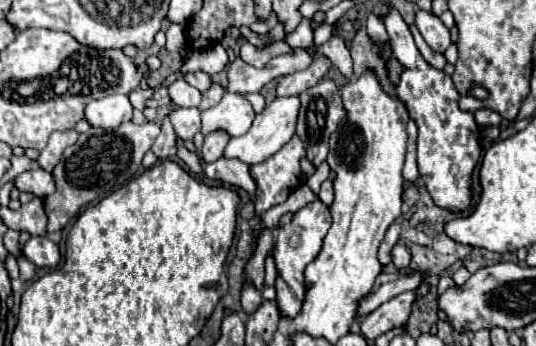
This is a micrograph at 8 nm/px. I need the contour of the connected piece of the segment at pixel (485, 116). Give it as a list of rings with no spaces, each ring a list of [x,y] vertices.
[[[478,109],[474,115],[476,115],[476,123],[478,123],[480,127],[500,125],[500,121],[502,121],[502,117],[500,117],[498,113],[494,113],[492,109]]]

